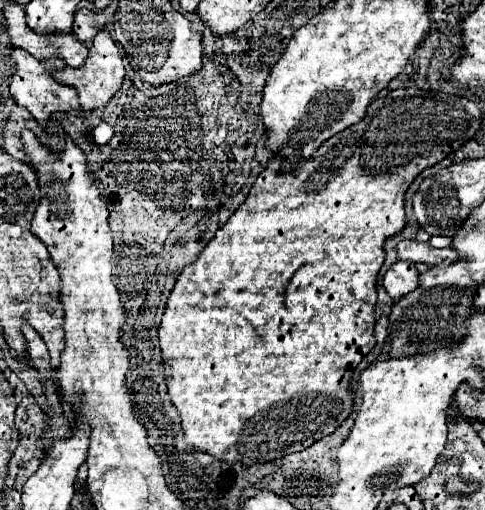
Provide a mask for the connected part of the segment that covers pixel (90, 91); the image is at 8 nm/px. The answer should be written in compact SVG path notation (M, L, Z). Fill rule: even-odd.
M99 31L97 39L93 41L93 45L89 47L89 59L85 63L85 67L73 69L73 67L65 67L63 71L55 71L53 79L57 79L57 83L61 85L69 85L77 91L79 99L81 99L81 107L85 111L97 111L103 109L109 99L119 91L119 87L123 85L125 79L125 67L123 67L123 59L121 53L117 49L117 45L113 43L111 35L107 31Z

